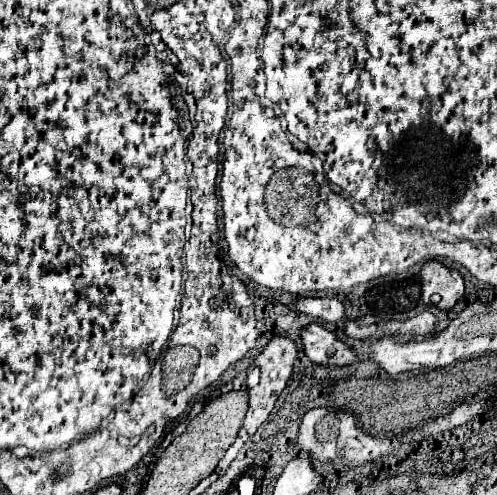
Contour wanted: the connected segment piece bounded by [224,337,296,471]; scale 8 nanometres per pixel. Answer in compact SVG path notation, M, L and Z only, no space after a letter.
M272 337L270 343L264 347L264 351L256 357L256 367L260 369L260 383L248 391L248 411L246 411L246 419L244 419L244 425L240 429L240 435L236 437L236 443L228 449L228 455L224 459L228 459L228 465L224 465L224 471L226 467L230 467L230 463L234 461L234 457L238 455L240 447L256 433L256 429L268 419L278 395L282 393L282 389L286 387L286 381L290 379L292 375L292 365L294 365L294 359L296 359L296 345L288 339L288 337Z

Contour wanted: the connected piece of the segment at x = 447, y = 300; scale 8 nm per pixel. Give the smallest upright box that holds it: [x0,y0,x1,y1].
[422,261,464,309]

